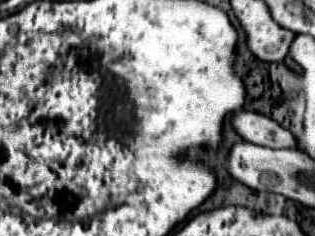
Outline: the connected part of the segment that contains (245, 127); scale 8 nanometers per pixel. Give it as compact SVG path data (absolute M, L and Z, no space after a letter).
M238 111L234 115L232 123L234 123L234 129L244 137L244 141L250 141L254 145L262 145L262 147L270 147L270 149L298 147L296 137L266 115Z

